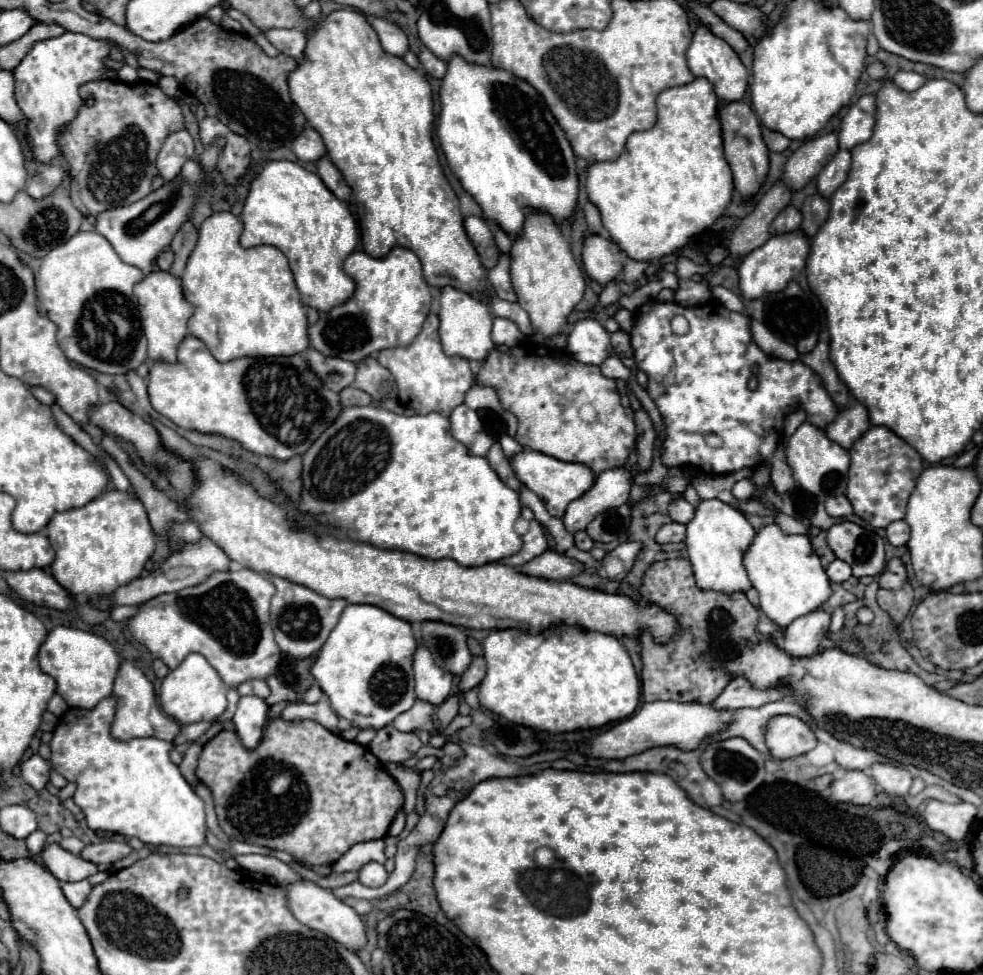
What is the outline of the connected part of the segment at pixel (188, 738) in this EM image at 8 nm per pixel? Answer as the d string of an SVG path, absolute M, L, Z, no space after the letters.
M198 722L198 724L182 726L182 730L178 732L178 738L174 738L172 744L178 746L178 744L182 744L182 742L194 742L194 740L200 738L208 728L210 728L210 722Z

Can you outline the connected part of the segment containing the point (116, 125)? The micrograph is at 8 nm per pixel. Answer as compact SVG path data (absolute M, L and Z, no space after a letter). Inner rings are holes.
M94 80L80 86L80 96L94 96L94 104L82 104L74 122L58 130L62 156L70 164L70 198L84 216L128 206L160 188L164 180L156 172L156 156L168 134L184 130L178 102L166 96L158 84Z

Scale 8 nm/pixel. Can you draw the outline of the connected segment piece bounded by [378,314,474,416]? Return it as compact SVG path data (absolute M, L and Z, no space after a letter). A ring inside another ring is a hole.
M430 314L414 338L414 342L406 348L388 348L378 354L378 362L386 366L392 376L396 378L400 400L416 408L420 414L438 412L442 416L450 416L456 406L464 402L464 394L474 384L468 360L464 358L450 358L444 354L440 338L438 338L438 316Z

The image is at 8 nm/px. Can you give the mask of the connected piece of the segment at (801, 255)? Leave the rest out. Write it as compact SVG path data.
M790 232L790 234L776 234L772 236L764 246L750 252L738 266L738 286L744 298L756 300L764 294L782 292L786 284L792 280L794 272L804 270L806 258L810 252L810 240L802 232Z

